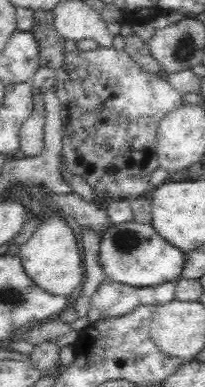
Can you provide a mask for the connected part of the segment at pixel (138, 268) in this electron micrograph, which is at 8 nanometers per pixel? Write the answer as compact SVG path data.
M131 219L107 228L100 238L99 260L105 275L110 281L127 284L132 287L152 287L163 282L179 282L183 272L187 252L169 244L155 229L152 223L139 223Z

